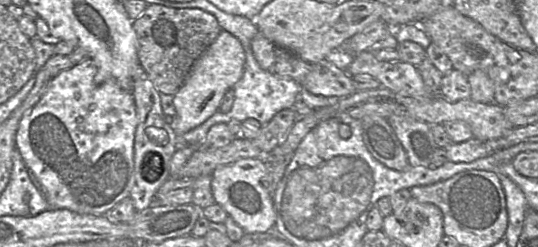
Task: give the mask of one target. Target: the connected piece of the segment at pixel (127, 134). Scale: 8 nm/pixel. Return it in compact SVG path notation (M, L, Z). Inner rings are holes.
M91 58L60 72L51 79L47 90L41 99L22 117L18 125L16 148L22 155L27 169L34 174L35 178L40 183L42 193L50 206L50 210L68 209L78 214L101 216L106 215L119 202L127 196L130 196L134 176L135 131L138 125L135 101L132 92L121 88L113 79L109 79L104 83L97 85L94 82L96 72L97 67Z

